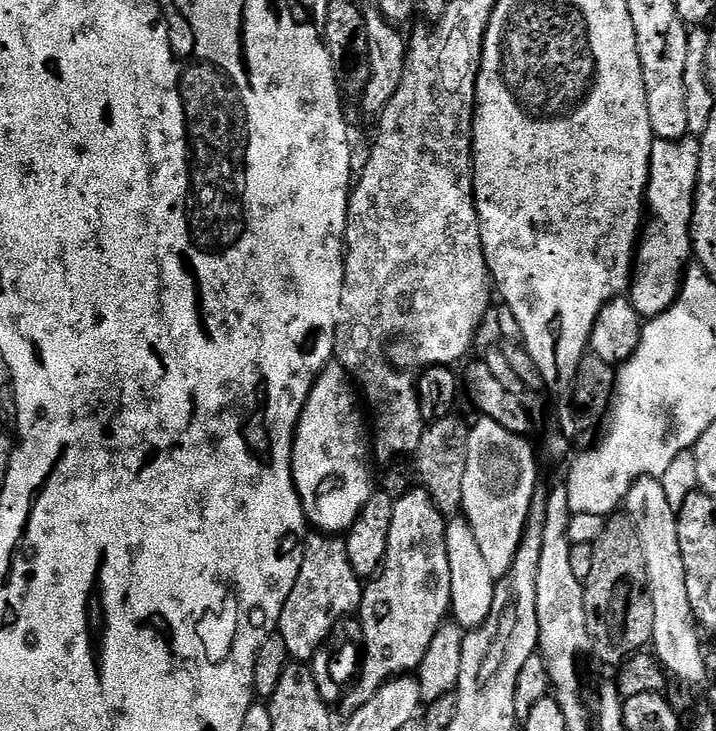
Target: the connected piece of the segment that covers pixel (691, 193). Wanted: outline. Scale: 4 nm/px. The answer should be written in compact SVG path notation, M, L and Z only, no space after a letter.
M696 138L682 140L657 139L652 146L652 161L648 167L648 194L646 197L646 223L638 241L634 261L634 275L630 281L630 299L634 310L642 318L662 314L677 296L685 271L693 259L692 250L692 206L696 202L696 183L700 169L700 141Z

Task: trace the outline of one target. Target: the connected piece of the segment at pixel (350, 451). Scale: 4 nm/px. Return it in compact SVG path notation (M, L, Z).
M340 363L327 364L310 390L292 442L296 492L304 507L305 521L311 527L313 524L317 533L347 533L362 506L366 506L374 491L368 456L370 460L370 424L361 397Z

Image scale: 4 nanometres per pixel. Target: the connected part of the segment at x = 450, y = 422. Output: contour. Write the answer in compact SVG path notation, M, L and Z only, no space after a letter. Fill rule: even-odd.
M453 414L441 420L433 420L425 427L422 442L418 442L418 450L414 453L416 472L420 475L419 487L428 493L434 506L445 518L452 518L463 509L462 478L466 478L466 442L469 425L463 424Z

